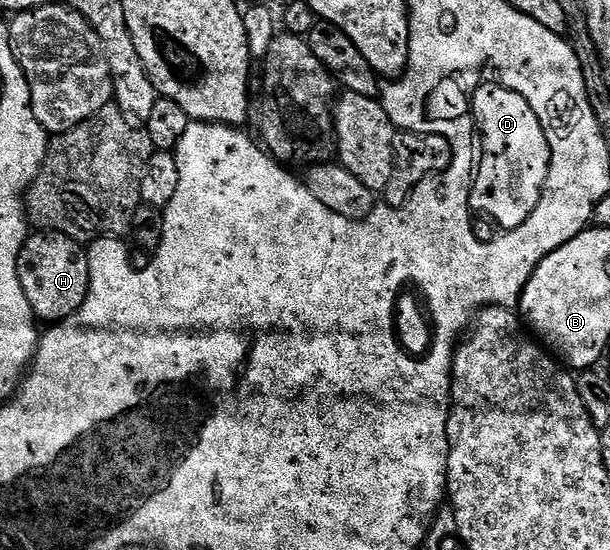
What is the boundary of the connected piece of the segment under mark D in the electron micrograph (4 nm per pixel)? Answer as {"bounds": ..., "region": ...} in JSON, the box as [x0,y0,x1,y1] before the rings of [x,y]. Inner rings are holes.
{"bounds":[470,80,552,231],"region":[[[496,80],[490,86],[478,87],[472,94],[470,103],[470,118],[476,121],[475,133],[478,135],[478,150],[480,146],[480,167],[476,170],[476,183],[470,186],[470,206],[477,215],[485,214],[493,218],[501,227],[501,231],[516,230],[538,208],[538,200],[544,191],[548,179],[550,158],[552,153],[544,130],[536,130],[532,126],[532,114],[528,114],[528,106],[516,98],[516,94],[508,94],[508,88],[501,86]]]}

